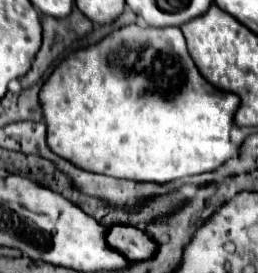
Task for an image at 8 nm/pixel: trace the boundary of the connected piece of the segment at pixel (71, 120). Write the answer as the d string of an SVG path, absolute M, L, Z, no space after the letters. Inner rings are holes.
M125 25L105 35L99 43L69 53L43 83L39 103L47 125L49 149L85 171L133 181L167 183L213 171L237 153L229 131L239 97L213 87L201 77L179 27L143 29L139 25Z

